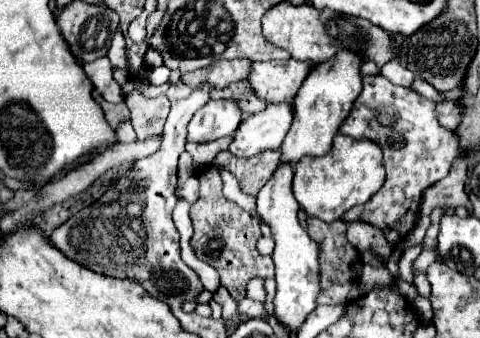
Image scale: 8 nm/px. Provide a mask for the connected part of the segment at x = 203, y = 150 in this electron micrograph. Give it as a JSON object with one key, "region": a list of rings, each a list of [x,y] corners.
{"region":[[[226,136],[209,143],[190,143],[185,145],[186,151],[190,153],[194,162],[201,165],[210,164],[214,157],[220,152],[228,150],[233,136]]]}

